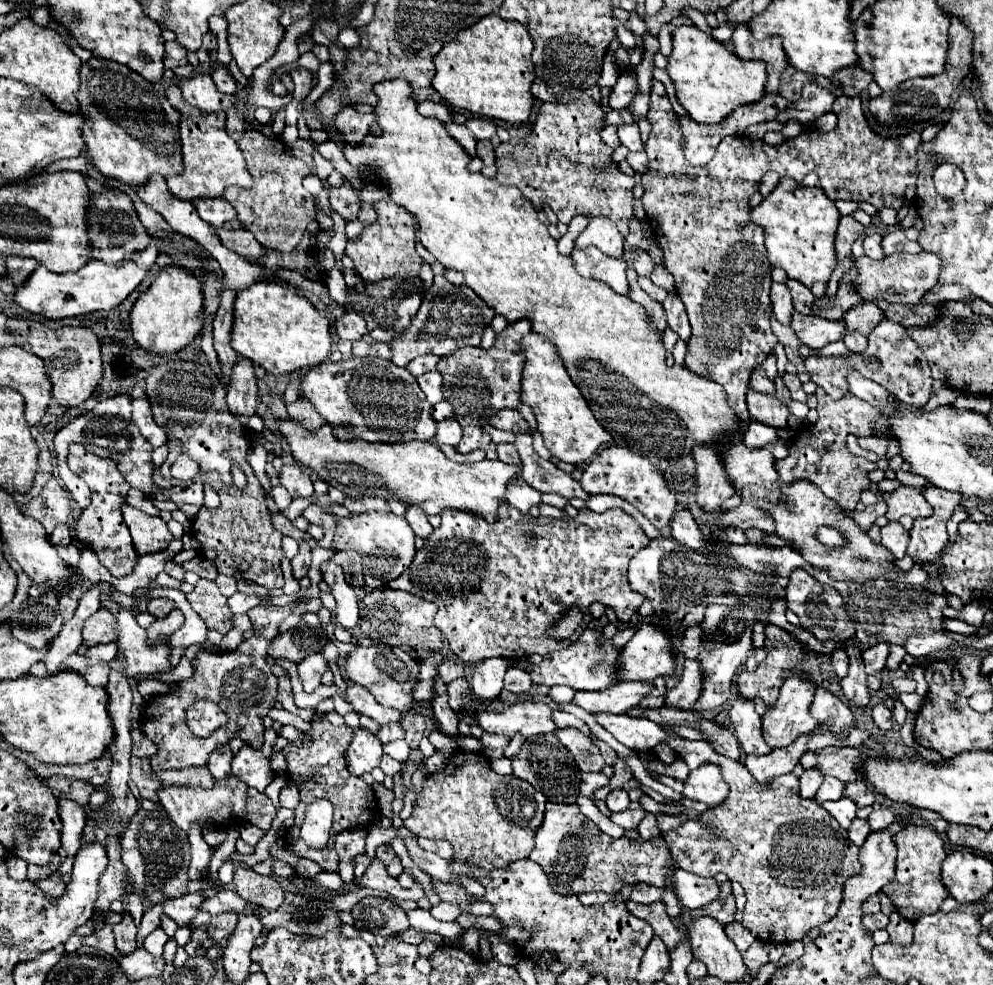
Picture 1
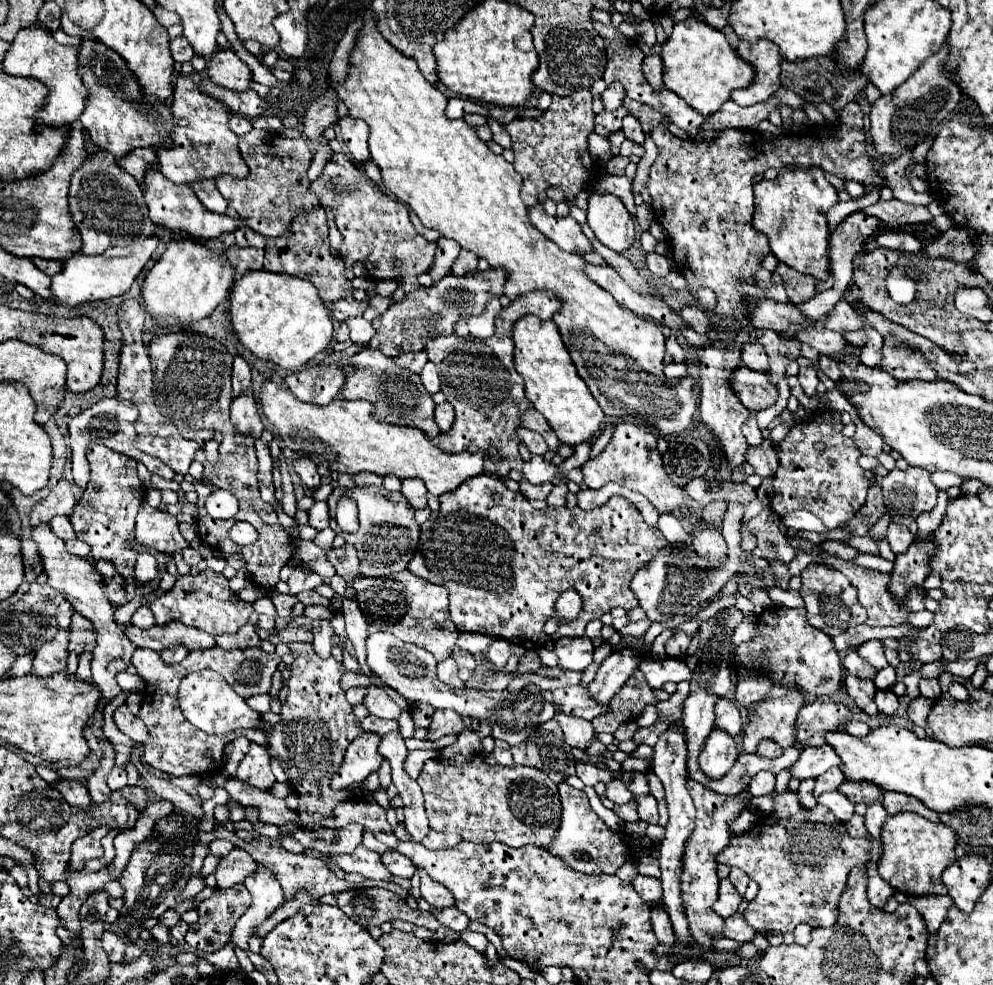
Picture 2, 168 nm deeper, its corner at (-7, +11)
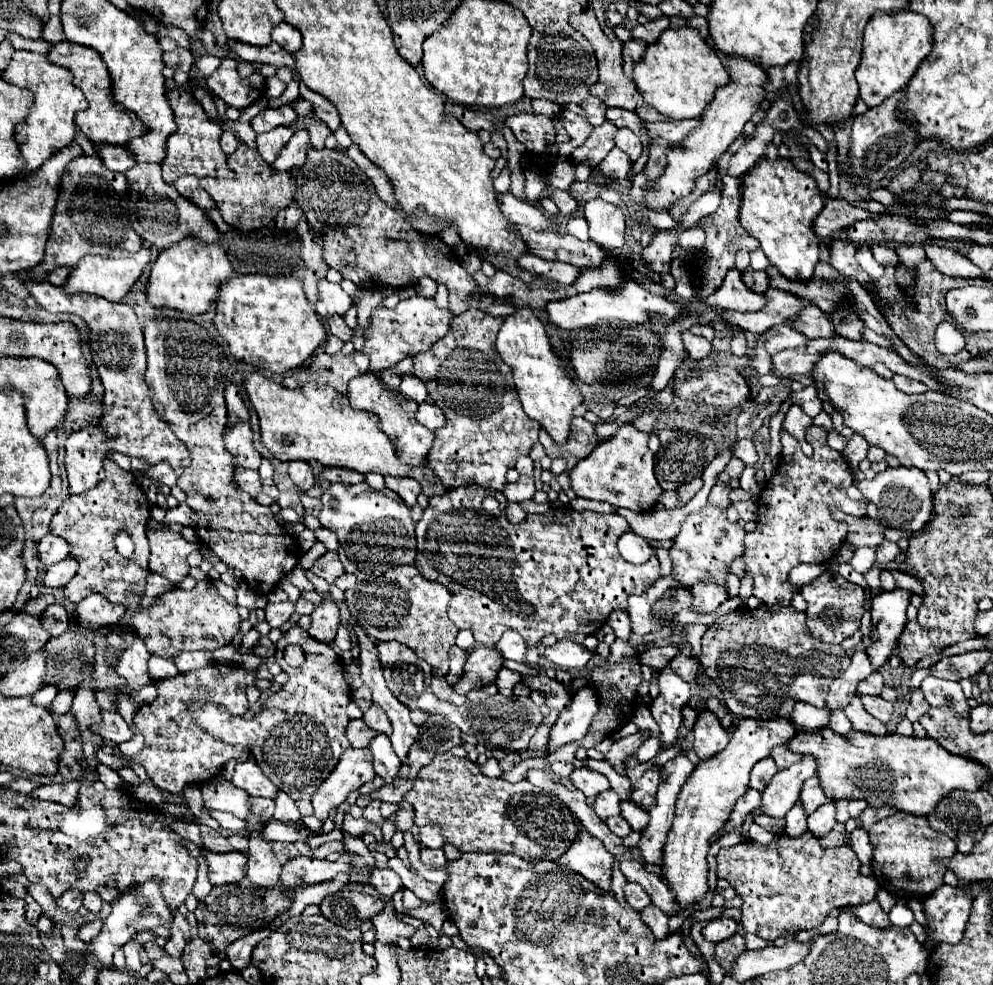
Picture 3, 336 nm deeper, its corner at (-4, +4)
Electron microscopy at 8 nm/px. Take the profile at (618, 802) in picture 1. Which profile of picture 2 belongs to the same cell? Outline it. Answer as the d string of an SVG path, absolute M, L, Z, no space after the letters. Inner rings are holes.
M612 778L612 780L606 784L606 798L612 800L614 804L626 804L626 802L630 802L634 796L632 796L632 792L628 790L628 786L626 786L624 780Z

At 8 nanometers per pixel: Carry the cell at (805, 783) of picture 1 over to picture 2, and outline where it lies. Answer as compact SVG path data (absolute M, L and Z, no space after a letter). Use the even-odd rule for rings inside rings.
M816 778L802 780L802 782L800 782L800 788L798 788L798 798L800 798L800 804L802 804L804 808L814 808L814 806L816 806L816 798L812 796L814 782L816 782Z

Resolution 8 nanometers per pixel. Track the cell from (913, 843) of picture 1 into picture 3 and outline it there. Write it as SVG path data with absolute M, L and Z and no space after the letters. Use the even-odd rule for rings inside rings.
M901 811L893 813L887 819L877 821L867 833L873 845L873 859L871 859L873 877L879 881L881 889L889 891L893 897L899 899L905 899L907 895L927 897L935 889L939 889L943 885L943 873L947 871L947 867L935 861L947 859L957 853L955 843L947 835L933 831L925 817Z

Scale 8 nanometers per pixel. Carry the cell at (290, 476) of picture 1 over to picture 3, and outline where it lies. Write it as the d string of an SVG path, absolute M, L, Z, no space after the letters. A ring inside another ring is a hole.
M291 461L289 463L289 477L301 491L309 491L315 485L315 475L311 471L311 465L305 461Z

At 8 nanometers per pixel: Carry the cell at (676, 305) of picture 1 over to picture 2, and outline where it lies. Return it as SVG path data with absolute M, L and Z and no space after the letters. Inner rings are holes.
M684 306L680 310L680 316L688 322L688 326L692 326L698 334L704 334L708 330L708 318L704 314L704 310L700 310L698 306Z

